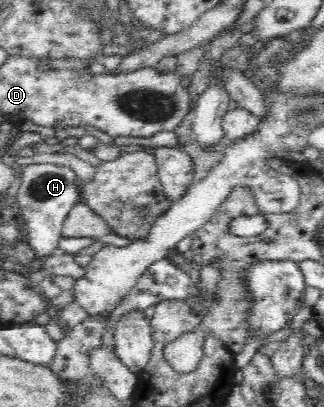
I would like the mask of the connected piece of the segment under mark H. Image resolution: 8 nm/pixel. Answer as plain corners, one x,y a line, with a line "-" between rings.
51,163
31,164
23,167
23,177
17,192
22,224
26,229
26,240
34,251
34,264
30,268
20,269
26,279
28,289
38,290
44,280
43,262
47,257
57,254
64,222
74,204
82,203
79,194
80,180
77,174
66,165

